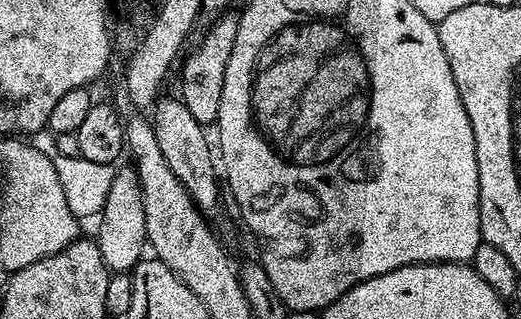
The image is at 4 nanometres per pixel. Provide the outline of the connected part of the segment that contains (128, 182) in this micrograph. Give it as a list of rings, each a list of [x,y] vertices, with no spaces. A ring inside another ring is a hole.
[[[127,165],[112,174],[109,194],[99,214],[99,231],[95,240],[101,249],[102,260],[113,273],[127,273],[134,270],[147,249],[147,230],[145,229],[145,211],[140,193],[139,174],[134,166]]]

